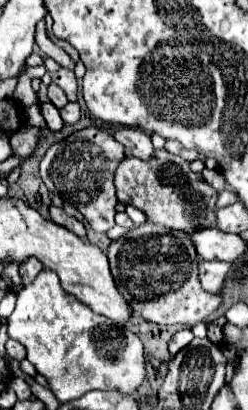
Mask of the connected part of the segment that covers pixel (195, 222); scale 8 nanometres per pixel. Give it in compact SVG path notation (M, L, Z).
M166 149L154 151L150 161L140 161L132 155L126 155L114 173L114 185L118 201L122 205L132 205L144 211L152 223L186 233L192 233L192 229L196 231L216 225L214 207L218 193L198 173L190 171L188 161L168 153Z

